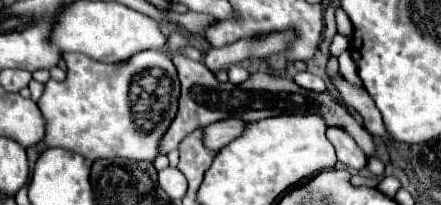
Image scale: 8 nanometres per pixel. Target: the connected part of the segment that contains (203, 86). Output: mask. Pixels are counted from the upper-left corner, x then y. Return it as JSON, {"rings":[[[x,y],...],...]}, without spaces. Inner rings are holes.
{"rings":[[[174,31],[168,37],[168,49],[172,51],[172,61],[178,69],[178,79],[182,83],[182,91],[180,91],[180,99],[178,99],[178,113],[174,117],[174,121],[170,123],[170,129],[162,135],[160,143],[158,143],[158,151],[162,155],[170,153],[172,149],[176,149],[182,141],[182,137],[186,137],[188,133],[192,133],[198,127],[206,127],[210,123],[216,123],[220,119],[230,119],[230,117],[242,117],[244,121],[260,121],[266,117],[276,117],[276,115],[284,115],[284,113],[318,113],[324,117],[326,125],[342,125],[352,139],[358,143],[358,147],[370,157],[376,153],[372,135],[366,131],[366,127],[362,123],[358,123],[350,111],[346,111],[340,103],[336,103],[328,93],[314,93],[314,91],[306,91],[302,87],[298,87],[294,83],[292,77],[288,75],[276,75],[276,73],[266,73],[266,71],[258,71],[254,73],[248,81],[234,85],[234,83],[220,83],[208,69],[204,63],[192,61],[186,55],[180,53],[180,49],[188,47],[190,41],[186,35],[182,35],[180,31]]]}

